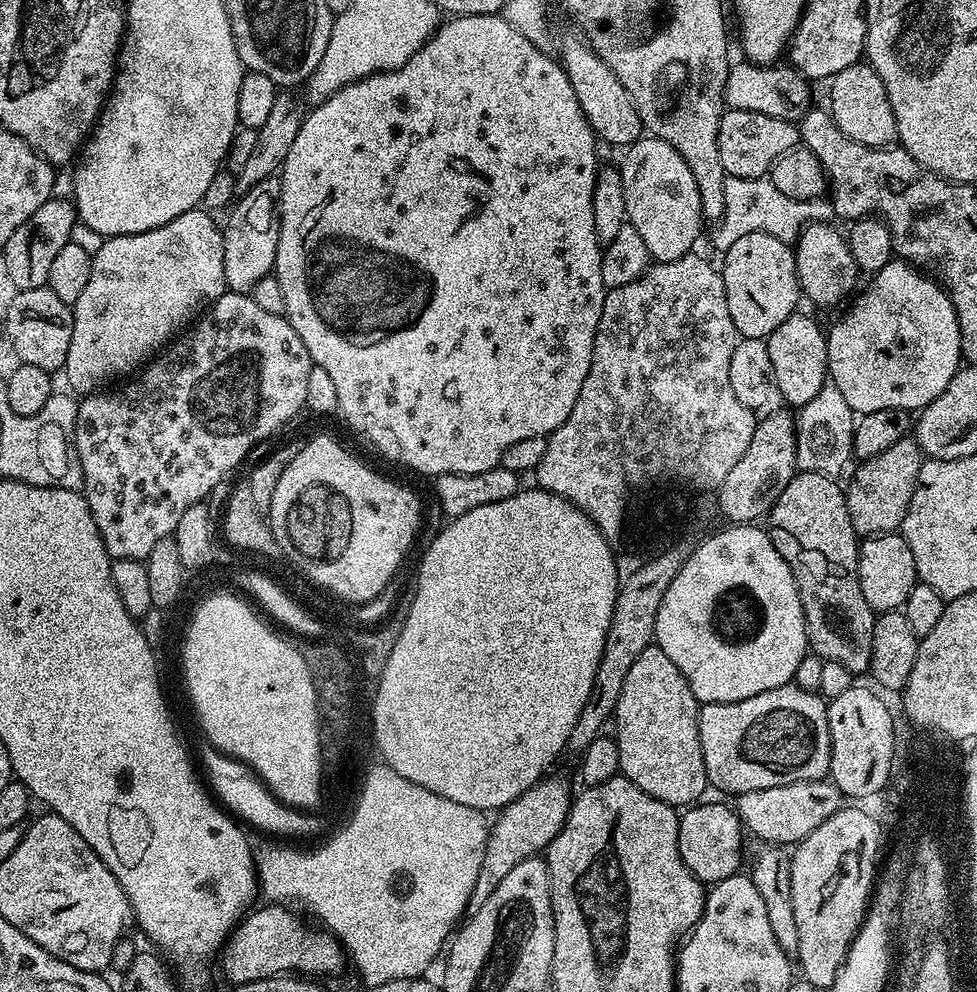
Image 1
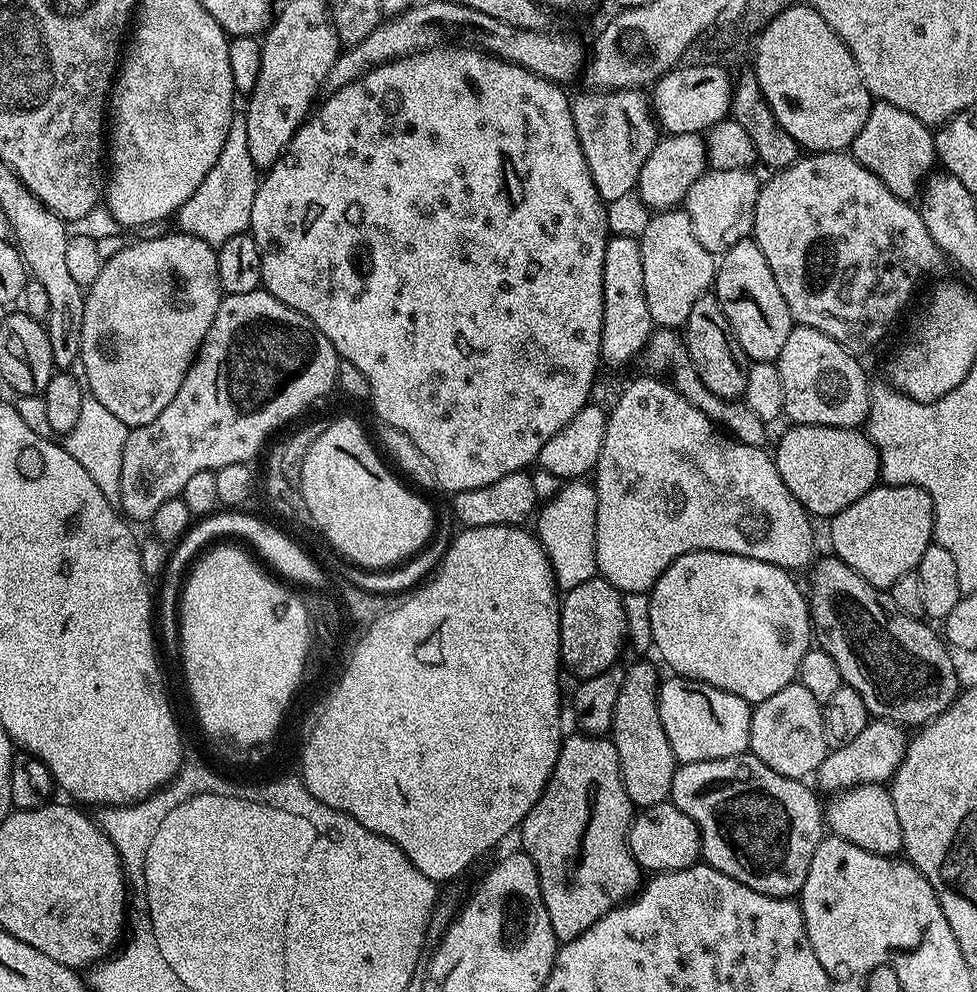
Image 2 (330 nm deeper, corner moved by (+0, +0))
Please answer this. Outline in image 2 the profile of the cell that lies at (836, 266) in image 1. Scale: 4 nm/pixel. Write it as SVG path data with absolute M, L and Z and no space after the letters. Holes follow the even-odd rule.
M847 151L818 152L801 155L790 166L773 171L767 181L761 183L758 202L754 210L754 226L752 236L756 245L766 254L766 263L770 265L770 274L774 274L774 282L778 282L778 290L782 290L782 298L786 298L786 306L790 310L793 321L805 328L813 328L838 342L846 349L872 348L888 332L888 327L900 316L900 311L908 304L908 299L916 292L920 279L932 268L932 263L942 256L939 248L931 240L930 232L920 217L919 207L909 201L898 198L886 190L886 186L866 166L862 166Z

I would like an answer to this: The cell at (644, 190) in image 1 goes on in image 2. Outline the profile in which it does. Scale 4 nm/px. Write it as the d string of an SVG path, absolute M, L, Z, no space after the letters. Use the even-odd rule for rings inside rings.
M746 168L717 172L709 170L698 178L698 182L694 182L694 186L690 186L686 211L690 214L698 242L702 242L708 252L723 254L739 240L747 240L752 236L754 210L761 186L761 181L756 180L754 173Z

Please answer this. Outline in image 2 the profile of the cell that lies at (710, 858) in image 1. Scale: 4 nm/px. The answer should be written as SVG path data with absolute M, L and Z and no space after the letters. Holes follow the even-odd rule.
M671 802L641 808L633 815L632 825L628 827L628 848L636 863L648 874L689 868L702 856L700 831L694 818L690 818L690 814L682 814L682 810L678 810L678 806Z

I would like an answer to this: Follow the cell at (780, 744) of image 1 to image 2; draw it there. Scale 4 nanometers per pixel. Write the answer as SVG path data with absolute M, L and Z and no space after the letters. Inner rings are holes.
M675 674L661 679L658 694L658 718L662 722L662 730L666 730L666 738L670 742L670 750L674 750L680 764L717 760L738 756L741 752L749 751L750 718L753 705L747 704L738 694L730 694L726 690L718 690L709 684L697 680L688 680L685 676Z

